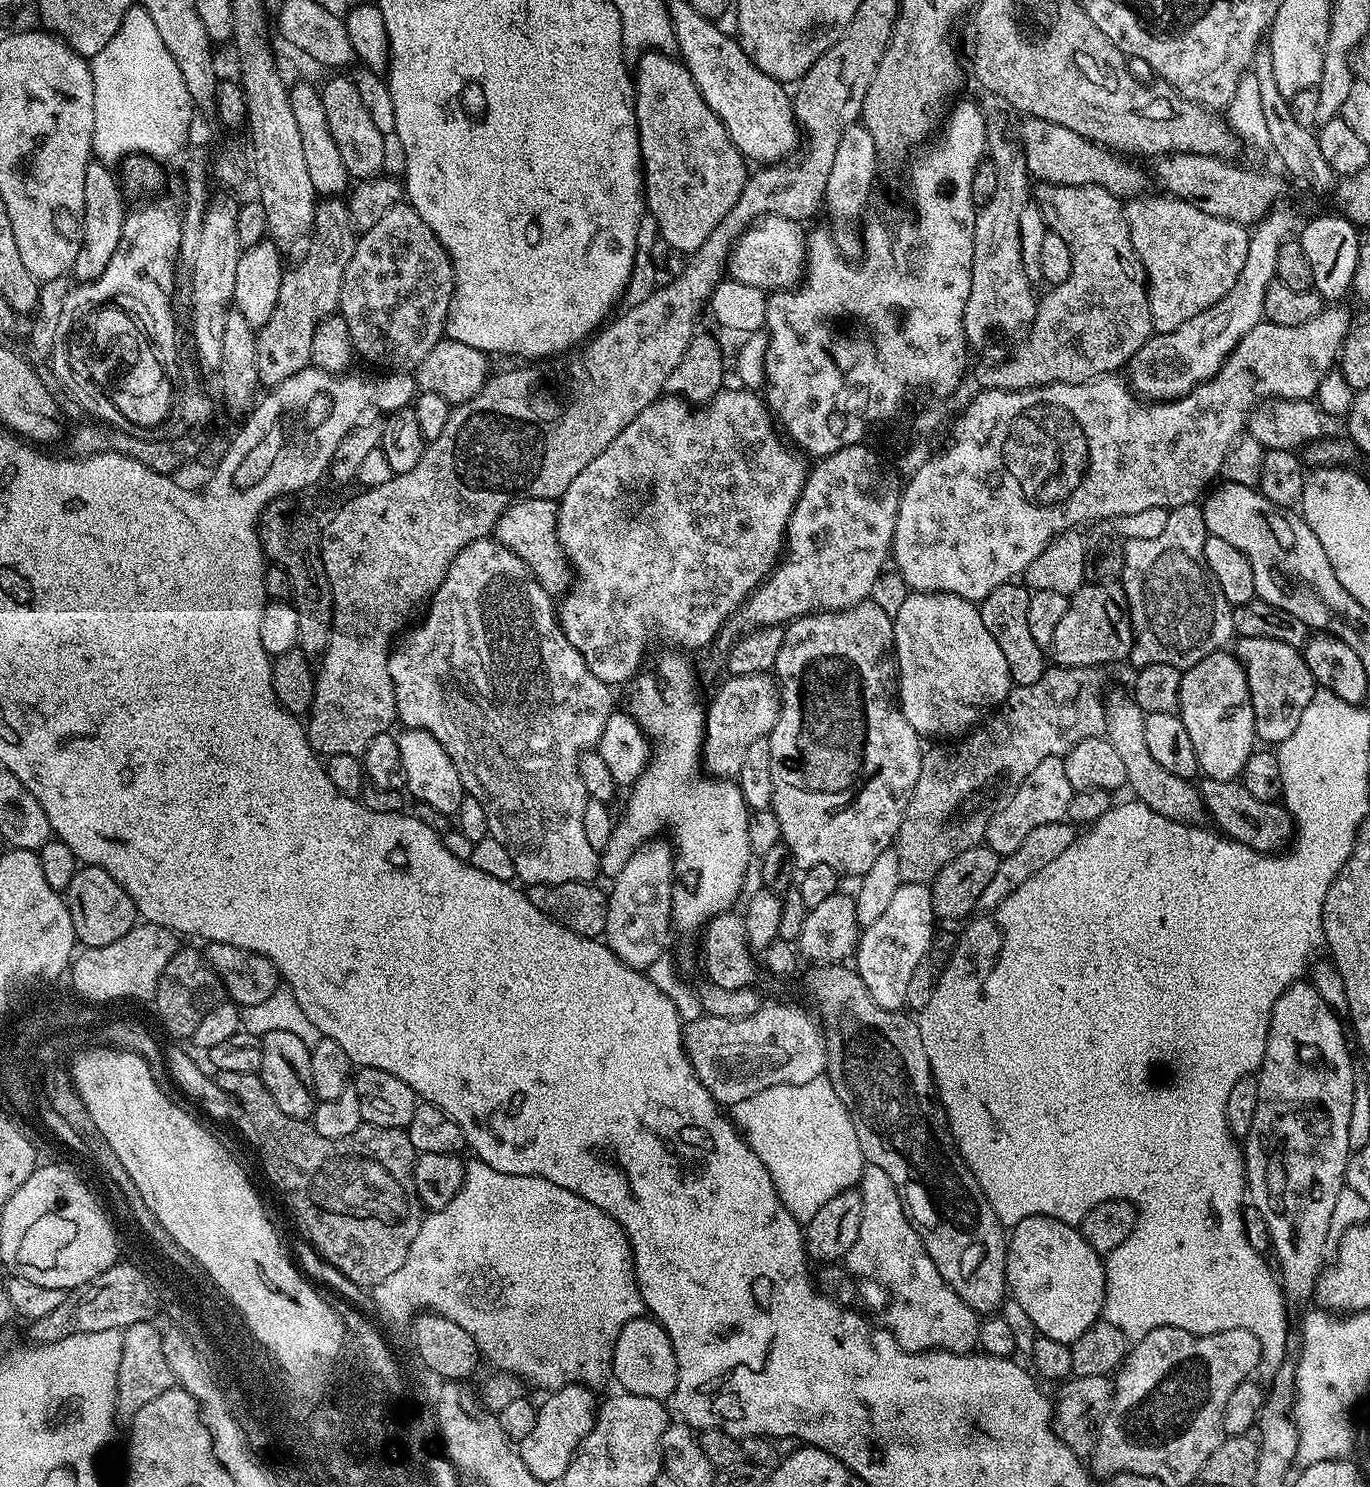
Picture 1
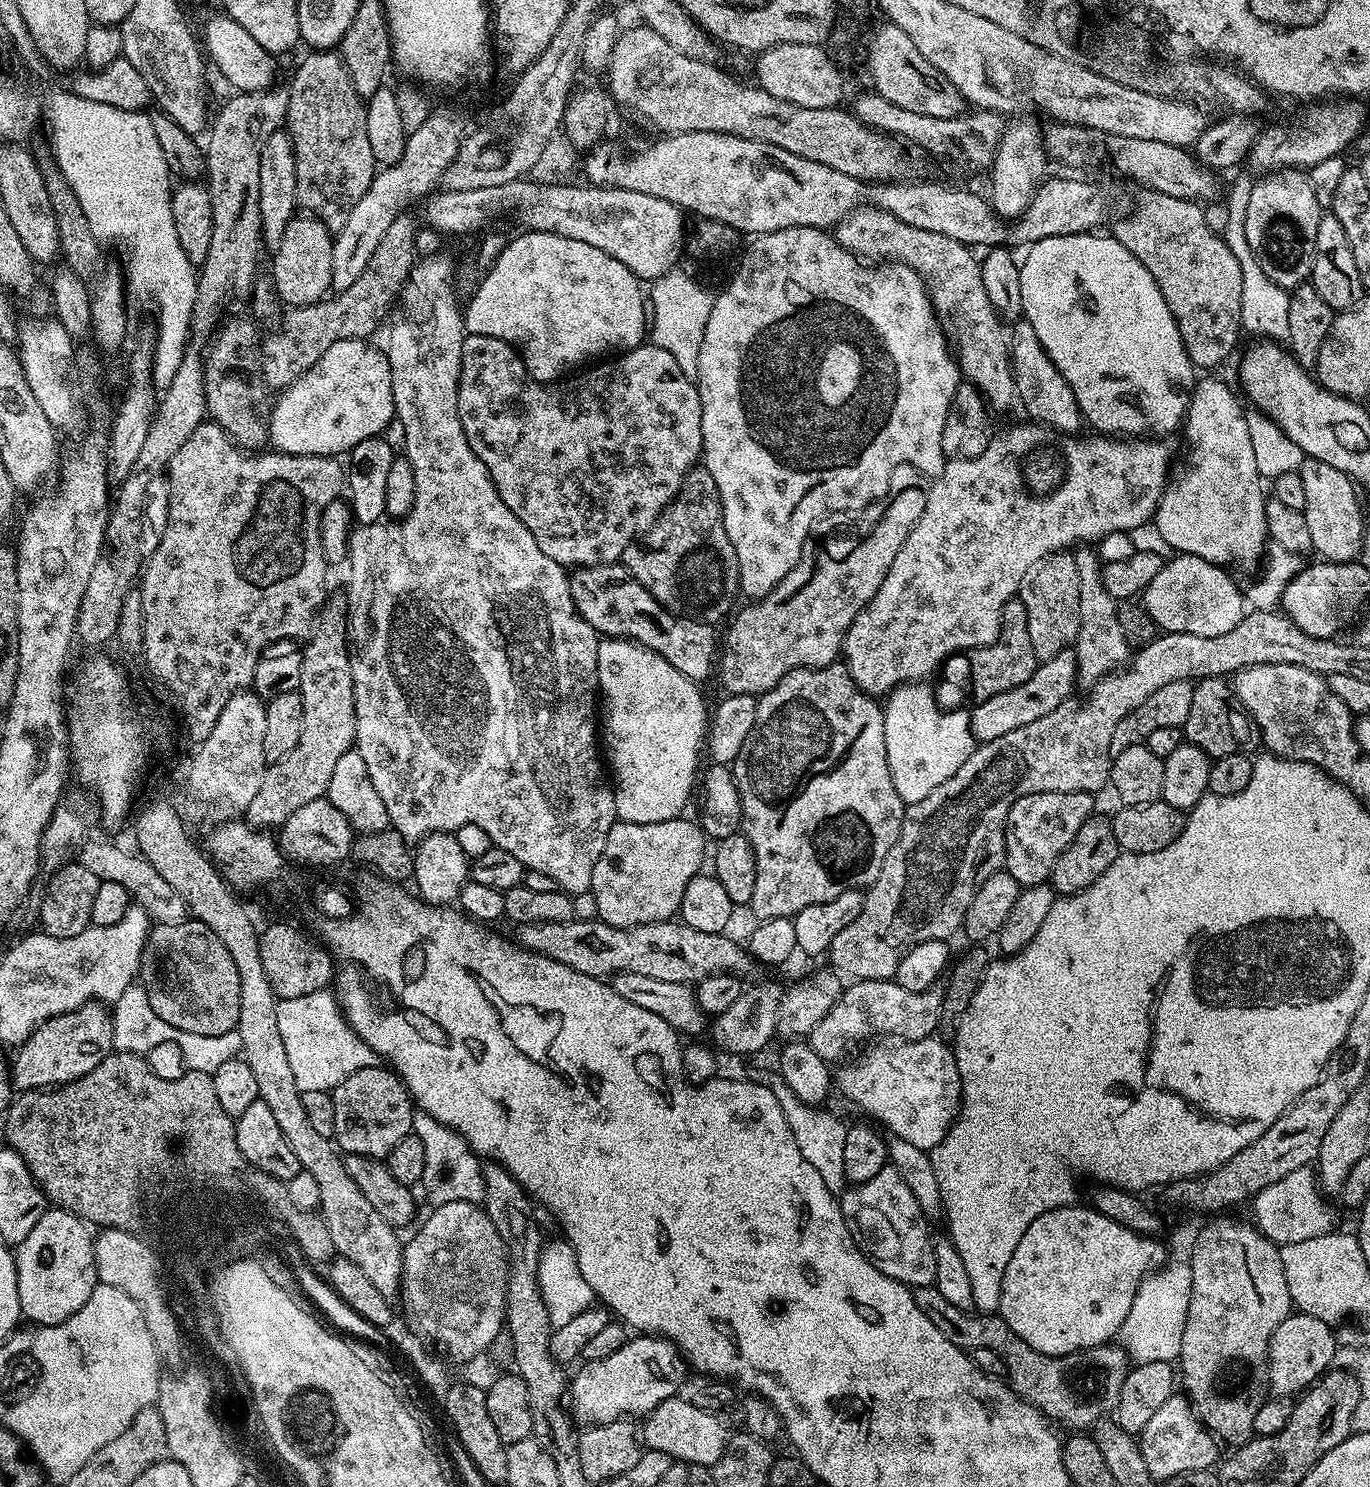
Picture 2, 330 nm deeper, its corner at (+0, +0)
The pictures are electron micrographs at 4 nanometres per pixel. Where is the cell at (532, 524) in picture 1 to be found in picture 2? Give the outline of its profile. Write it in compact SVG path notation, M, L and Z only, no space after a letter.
M623 563L593 564L590 568L576 568L571 573L570 583L572 585L572 597L576 603L576 609L590 622L590 626L598 634L618 640L633 640L651 652L657 652L674 670L678 670L686 678L697 682L703 682L708 675L713 675L714 665L718 660L718 636L716 640L716 628L691 618L681 618L673 614L650 594L643 586L632 577L631 572Z

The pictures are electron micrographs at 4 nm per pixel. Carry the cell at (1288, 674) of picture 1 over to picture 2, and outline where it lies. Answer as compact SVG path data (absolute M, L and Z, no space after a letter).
M1211 676L1205 680L1195 681L1190 702L1190 715L1186 718L1182 729L1182 736L1187 743L1198 746L1209 758L1244 752L1252 744L1252 739L1257 739L1258 732L1254 727L1251 716L1240 707L1229 681L1222 676Z

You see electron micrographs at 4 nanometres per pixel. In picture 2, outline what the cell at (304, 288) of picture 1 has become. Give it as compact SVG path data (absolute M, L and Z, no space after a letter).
M312 50L307 53L309 56L301 62L296 68L296 73L292 76L292 84L287 85L288 89L288 118L286 121L286 131L290 139L294 142L294 158L296 159L296 177L298 178L298 190L296 199L299 207L305 213L311 214L317 220L329 228L329 230L338 230L346 226L346 218L350 218L350 210L358 206L358 198L366 194L366 190L372 185L372 179L376 177L378 165L374 158L374 150L370 150L370 137L366 135L366 100L354 90L354 82L350 82L350 74L344 65L344 59L340 57L336 50Z

